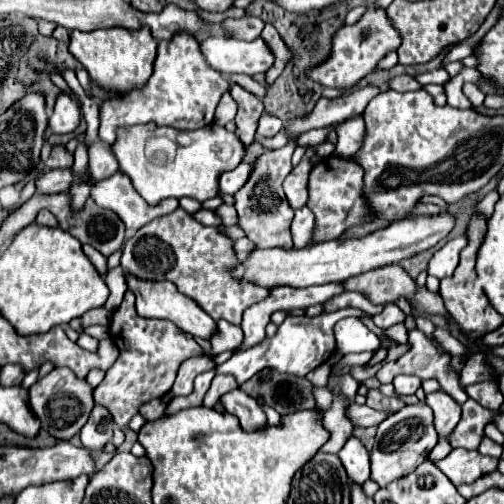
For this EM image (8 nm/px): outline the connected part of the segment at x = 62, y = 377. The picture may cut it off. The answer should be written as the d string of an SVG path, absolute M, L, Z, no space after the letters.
M56 367L30 387L30 405L36 417L40 419L44 431L68 441L84 427L94 409L92 387L86 383L86 379L78 379L70 369Z

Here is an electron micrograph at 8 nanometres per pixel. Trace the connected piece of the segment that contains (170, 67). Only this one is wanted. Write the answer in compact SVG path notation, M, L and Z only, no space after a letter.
M178 33L172 39L158 43L158 57L154 61L154 73L148 83L136 91L130 91L126 99L110 99L100 107L100 139L106 143L116 141L116 131L120 127L156 123L158 127L174 127L178 131L200 129L214 123L214 111L228 89L228 81L222 73L214 71L200 47L198 41L188 33Z

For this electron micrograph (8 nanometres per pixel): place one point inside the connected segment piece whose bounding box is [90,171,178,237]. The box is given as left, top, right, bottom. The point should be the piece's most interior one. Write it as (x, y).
(117, 193)

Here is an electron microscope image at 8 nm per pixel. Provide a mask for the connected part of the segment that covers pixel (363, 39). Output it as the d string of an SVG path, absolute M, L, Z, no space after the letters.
M372 5L364 13L364 17L356 25L344 25L336 35L334 35L334 45L332 45L332 55L326 63L320 67L314 67L308 71L308 77L312 81L322 83L324 87L354 87L362 77L372 73L378 65L378 61L388 53L396 51L400 43L398 31L394 31L392 23L386 19L384 9L374 9Z

